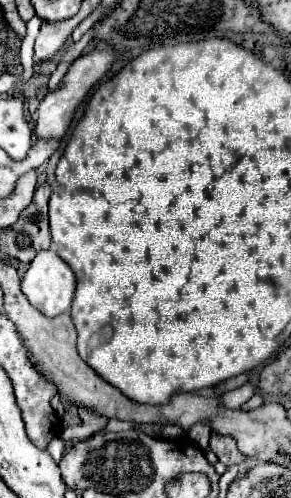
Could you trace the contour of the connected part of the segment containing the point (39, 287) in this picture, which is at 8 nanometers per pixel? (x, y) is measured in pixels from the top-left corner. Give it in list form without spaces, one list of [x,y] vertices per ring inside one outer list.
[[[52,249],[40,251],[30,263],[24,279],[22,291],[28,301],[46,317],[56,317],[70,309],[76,279],[66,261]]]

